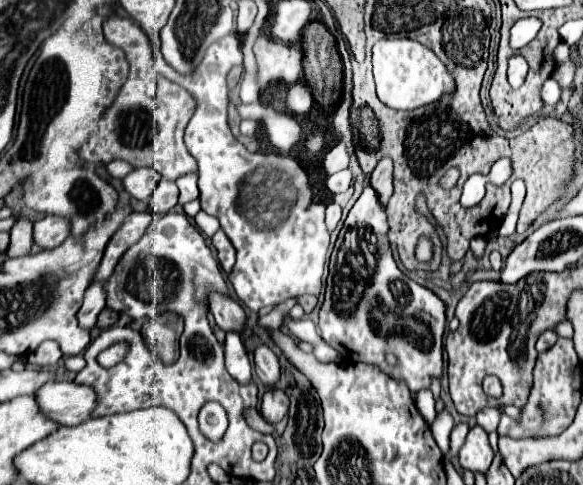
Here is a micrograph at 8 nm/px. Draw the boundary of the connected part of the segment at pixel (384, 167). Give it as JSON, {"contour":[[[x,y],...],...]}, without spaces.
{"contour":[[[382,158],[378,162],[378,166],[374,168],[374,172],[372,172],[372,176],[370,176],[368,182],[376,190],[378,202],[382,206],[386,206],[388,200],[390,200],[390,196],[392,196],[392,190],[394,190],[392,188],[392,160],[390,158]]]}

